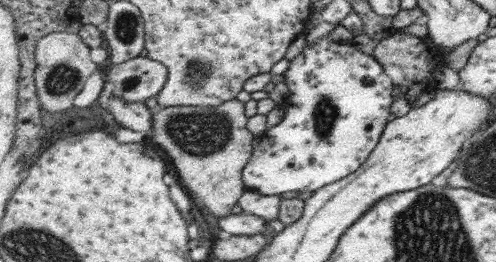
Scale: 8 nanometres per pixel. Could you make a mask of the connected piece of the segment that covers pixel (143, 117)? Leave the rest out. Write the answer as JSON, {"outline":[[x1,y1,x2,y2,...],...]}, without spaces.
{"outline":[[111,95,109,112,121,126,135,131,153,130,154,111,144,103,126,102,123,98]]}

